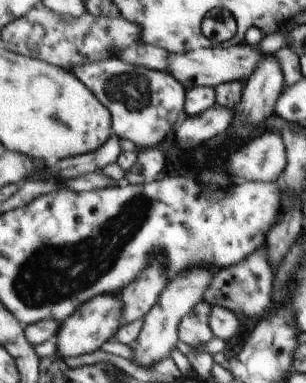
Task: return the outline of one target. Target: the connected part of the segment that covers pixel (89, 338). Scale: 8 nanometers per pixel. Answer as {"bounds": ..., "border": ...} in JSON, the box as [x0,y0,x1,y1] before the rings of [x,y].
{"bounds":[56,293,125,357],"border":[[[122,293],[104,294],[85,303],[71,318],[60,325],[56,339],[60,357],[78,357],[84,353],[94,353],[102,349],[106,341],[115,341],[125,321],[125,301]]]}

